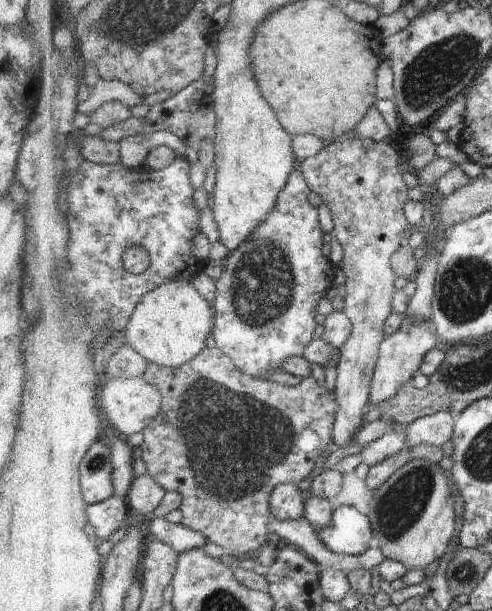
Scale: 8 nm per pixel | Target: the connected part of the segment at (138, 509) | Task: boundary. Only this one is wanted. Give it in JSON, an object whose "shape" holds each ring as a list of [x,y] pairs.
{"shape":[[[150,475],[137,476],[127,498],[129,509],[140,517],[153,513],[167,496],[167,490]]]}

